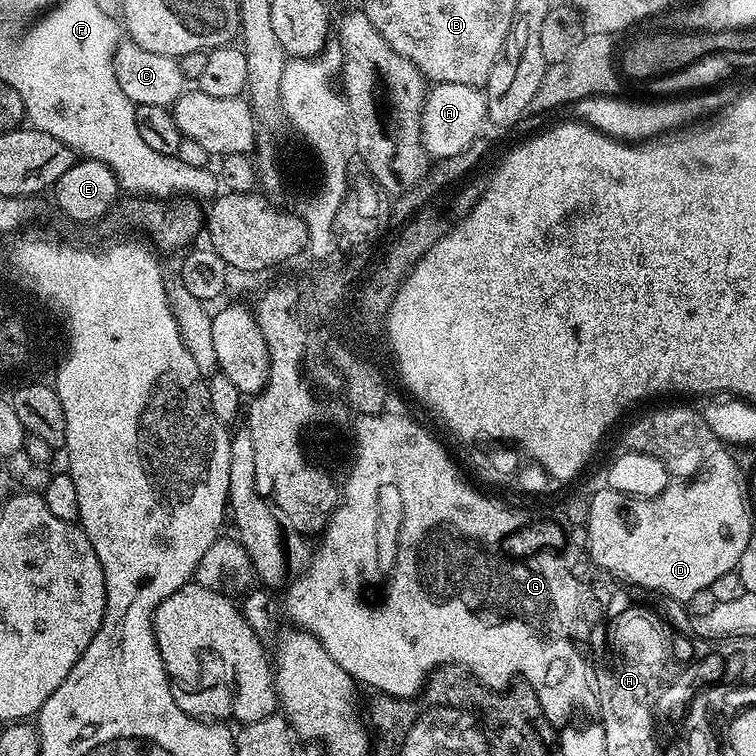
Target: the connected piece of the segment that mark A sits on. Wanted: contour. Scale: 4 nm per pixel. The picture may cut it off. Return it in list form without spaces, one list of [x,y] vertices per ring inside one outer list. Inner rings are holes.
[[[432,84],[420,112],[420,144],[437,161],[466,150],[484,132],[488,118],[486,98],[480,88],[465,84]]]

